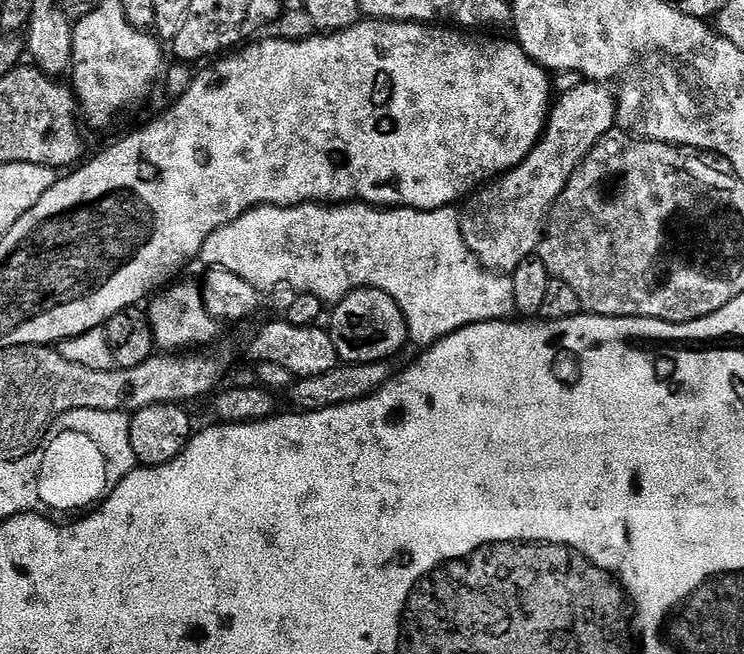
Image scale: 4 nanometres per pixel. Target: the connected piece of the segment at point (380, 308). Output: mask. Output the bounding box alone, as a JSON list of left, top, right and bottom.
[330,288,409,364]

